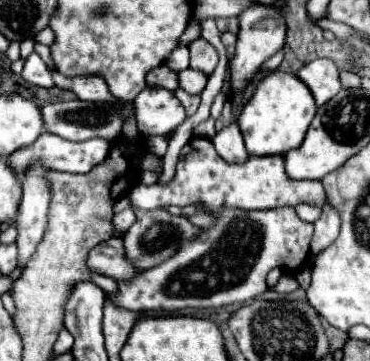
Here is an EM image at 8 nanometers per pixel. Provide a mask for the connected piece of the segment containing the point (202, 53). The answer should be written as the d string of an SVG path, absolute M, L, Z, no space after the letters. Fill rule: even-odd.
M203 39L195 41L191 49L193 49L193 53L197 53L197 55L191 55L191 67L193 69L201 69L203 73L211 75L215 65L217 65L217 55L213 55L215 49Z

